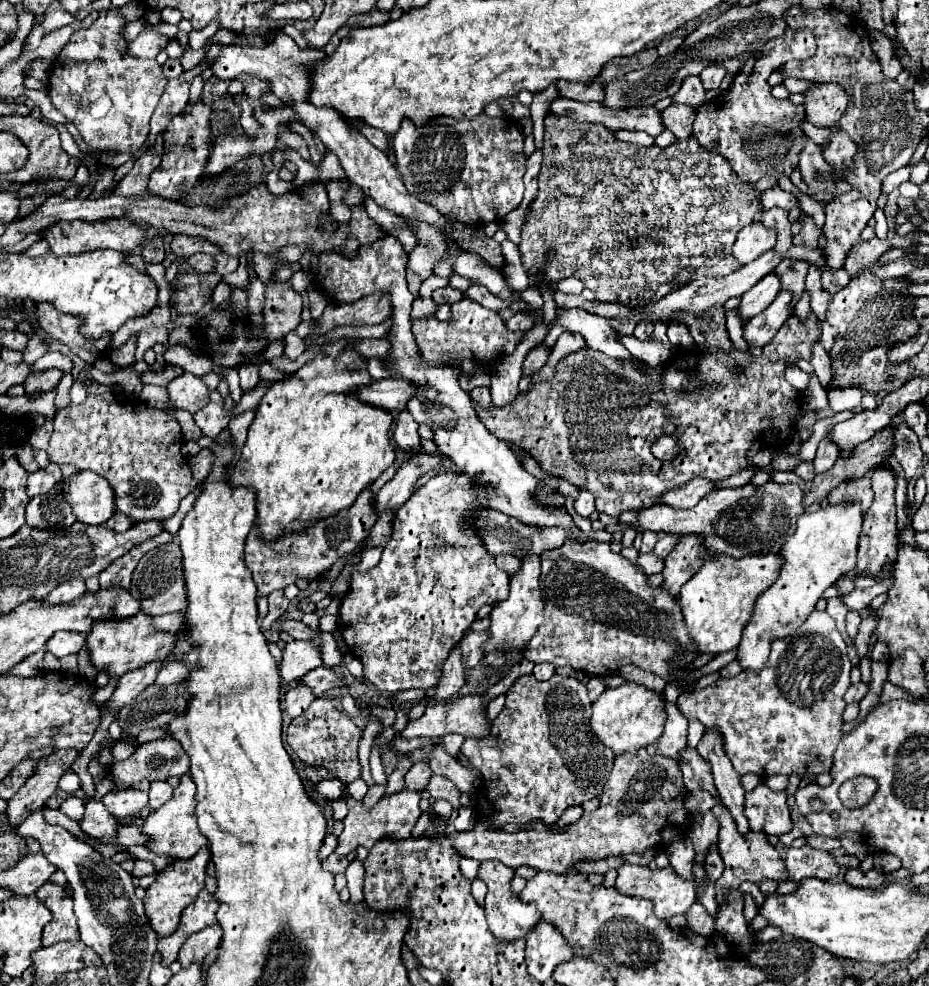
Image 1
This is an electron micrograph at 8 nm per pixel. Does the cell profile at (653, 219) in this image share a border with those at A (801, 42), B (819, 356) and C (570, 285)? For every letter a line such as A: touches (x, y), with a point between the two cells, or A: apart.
A: touches (723, 158)
B: apart
C: touches (574, 277)

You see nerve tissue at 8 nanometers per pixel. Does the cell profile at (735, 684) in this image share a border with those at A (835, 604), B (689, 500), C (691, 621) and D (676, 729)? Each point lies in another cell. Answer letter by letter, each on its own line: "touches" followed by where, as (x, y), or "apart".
A: touches (836, 626)
B: apart
C: apart
D: touches (681, 712)

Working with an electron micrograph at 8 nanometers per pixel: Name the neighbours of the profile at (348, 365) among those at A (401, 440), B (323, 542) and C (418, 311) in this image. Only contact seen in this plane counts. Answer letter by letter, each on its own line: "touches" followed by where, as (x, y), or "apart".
A: touches (391, 432)
B: touches (309, 525)
C: apart

